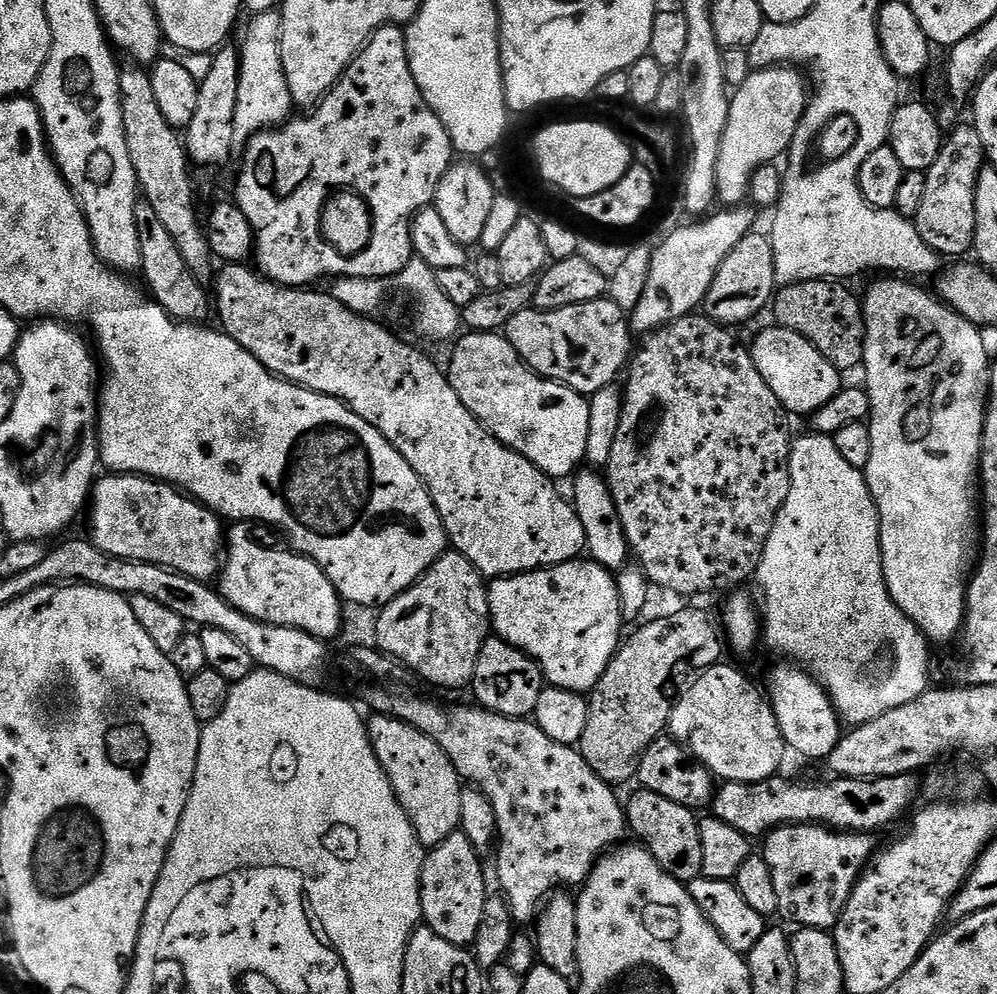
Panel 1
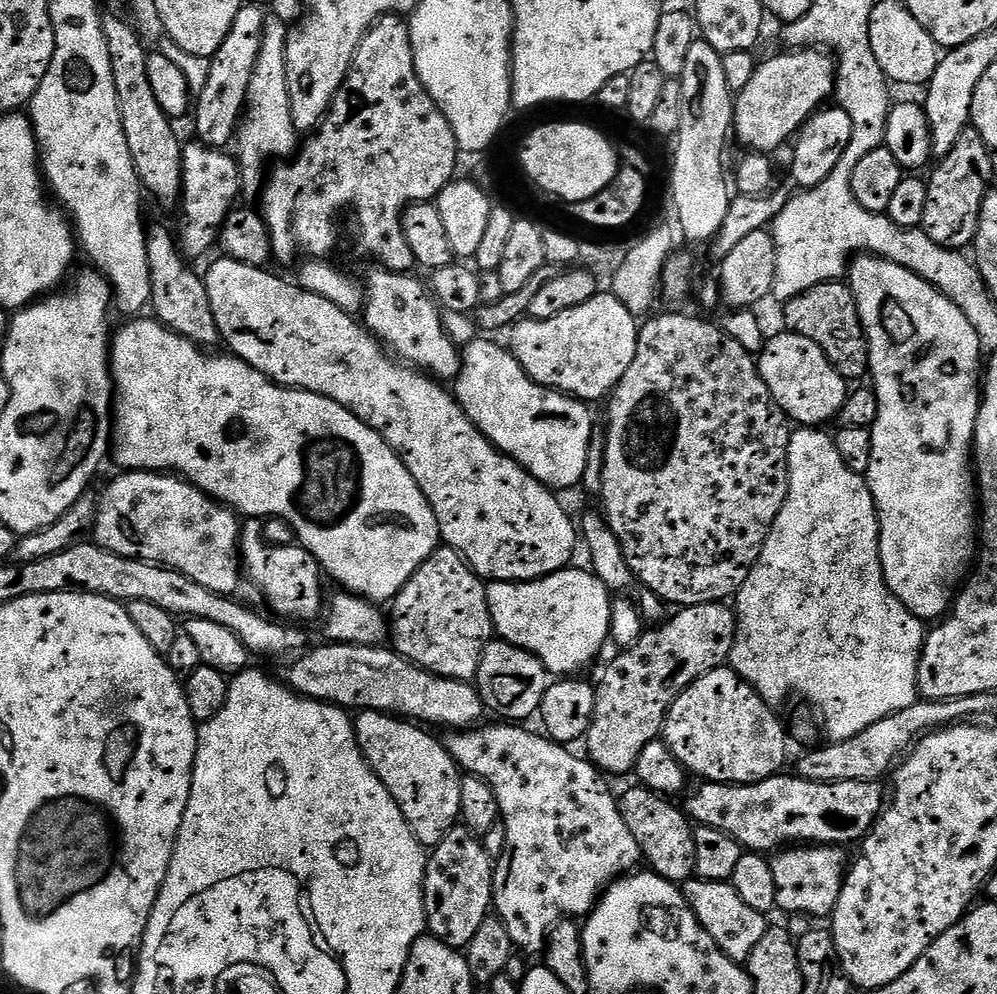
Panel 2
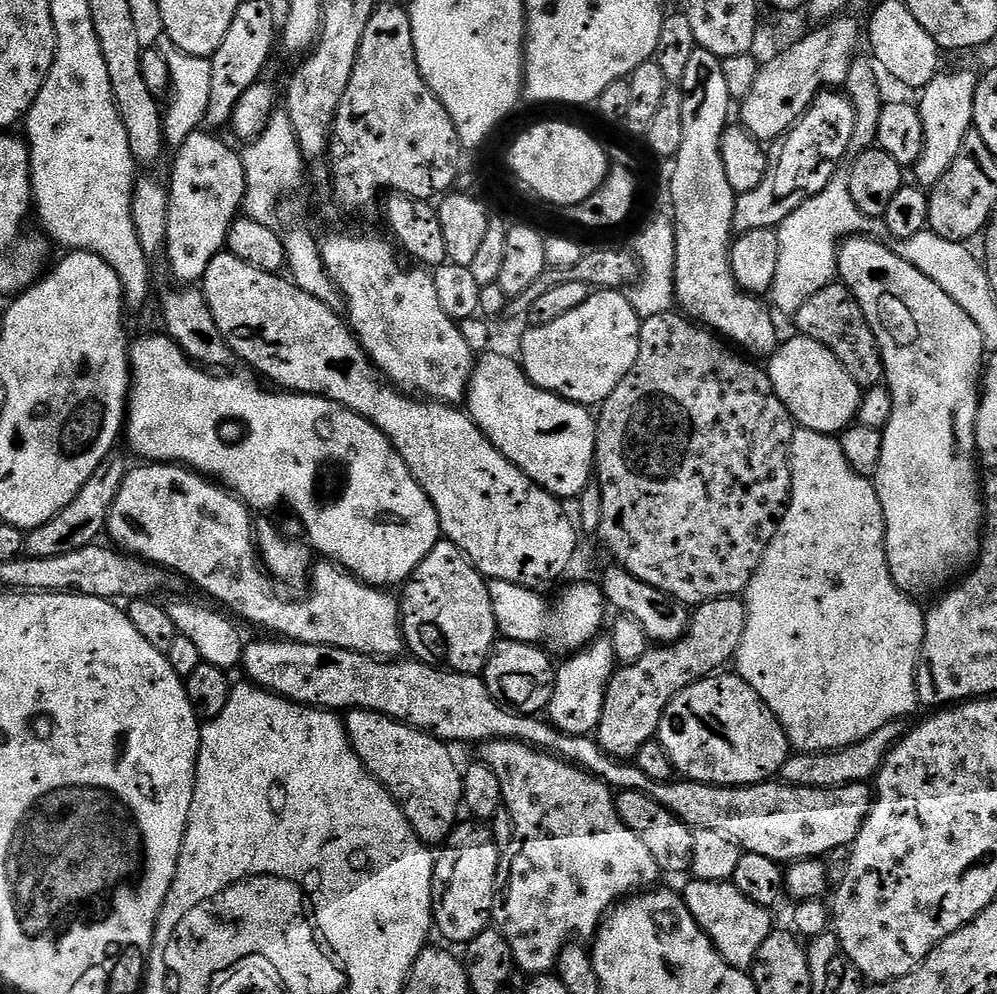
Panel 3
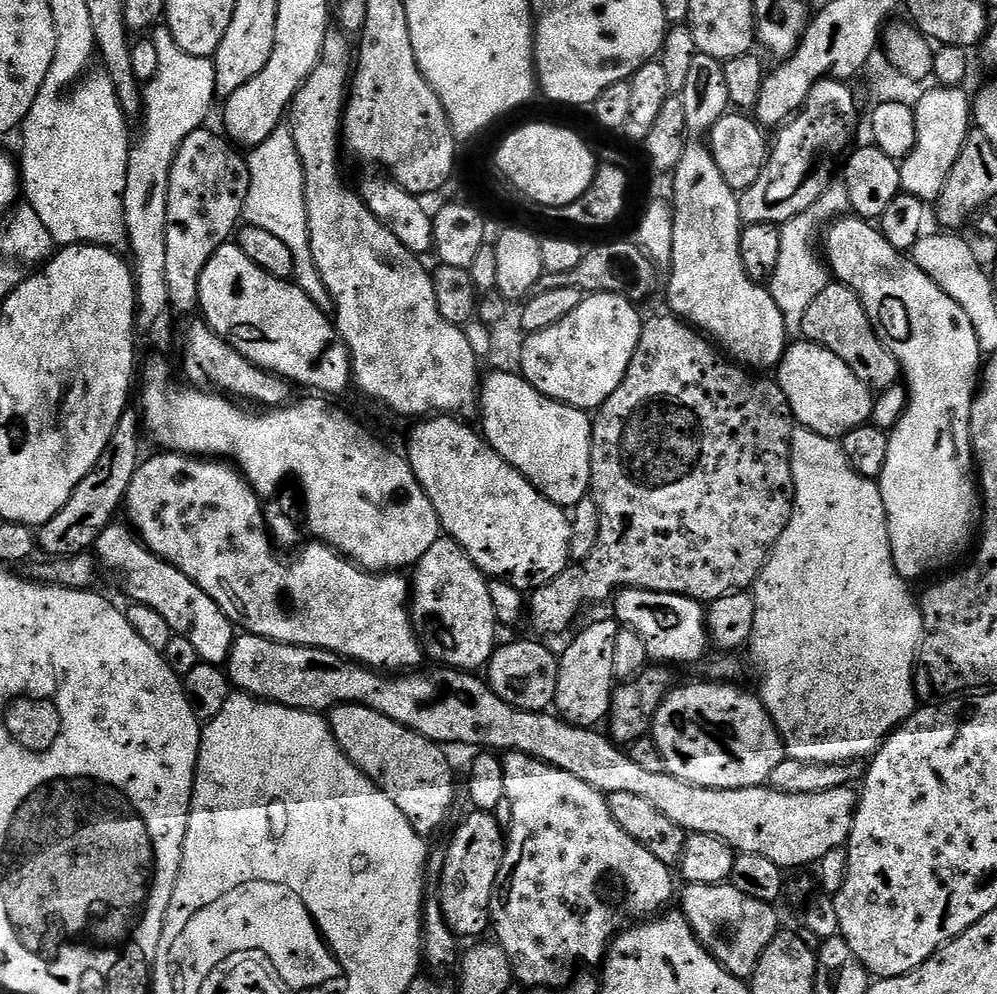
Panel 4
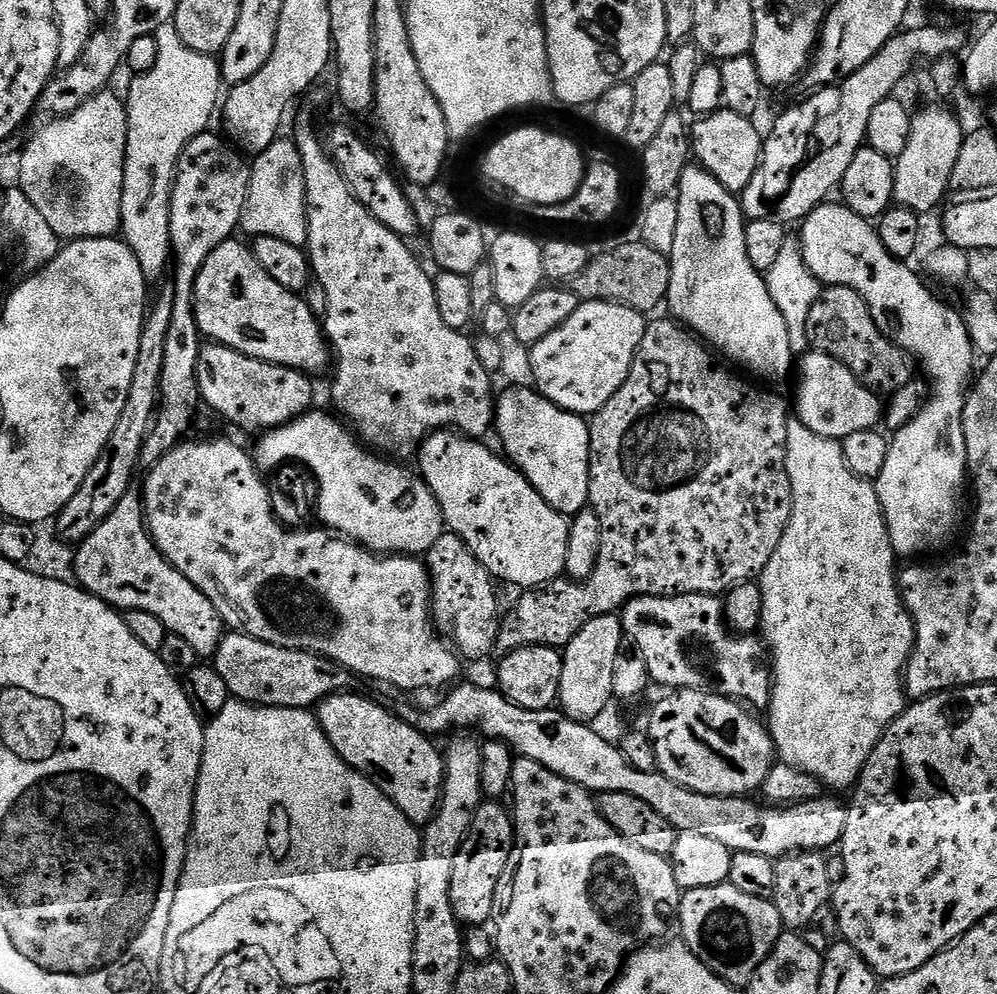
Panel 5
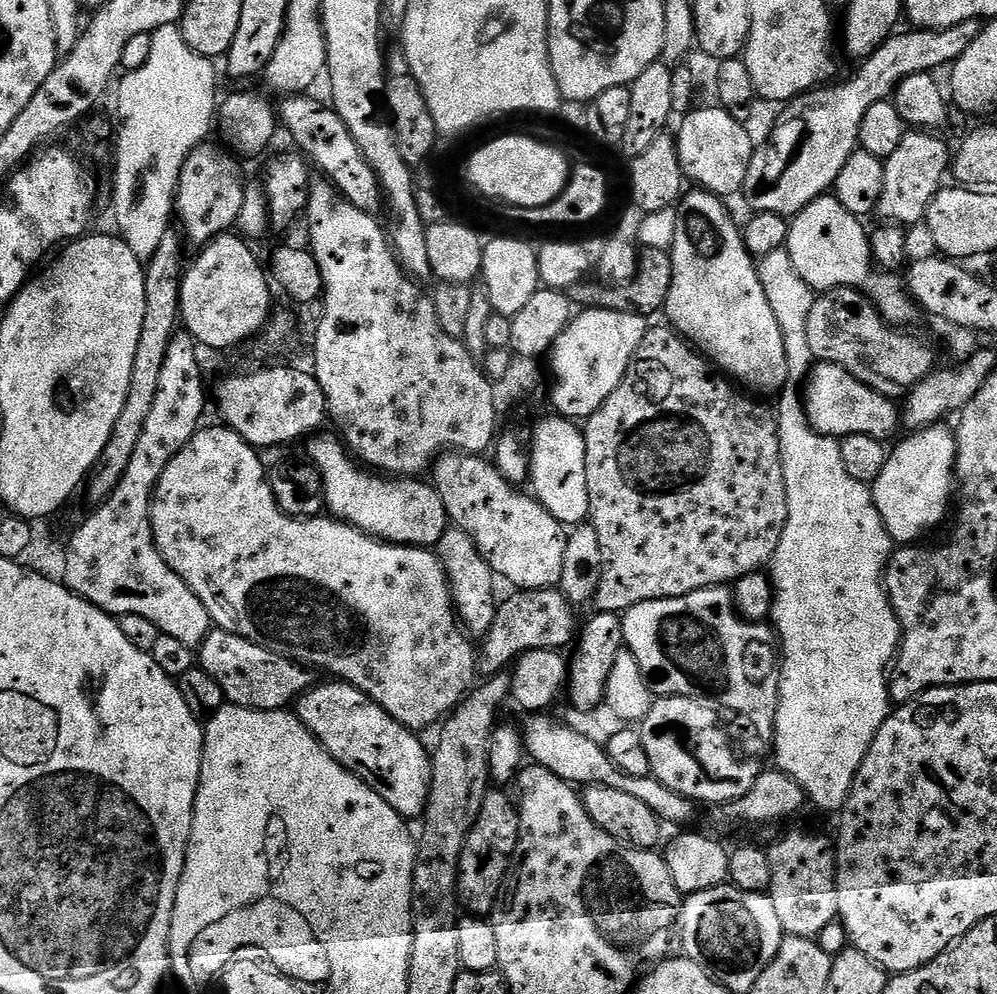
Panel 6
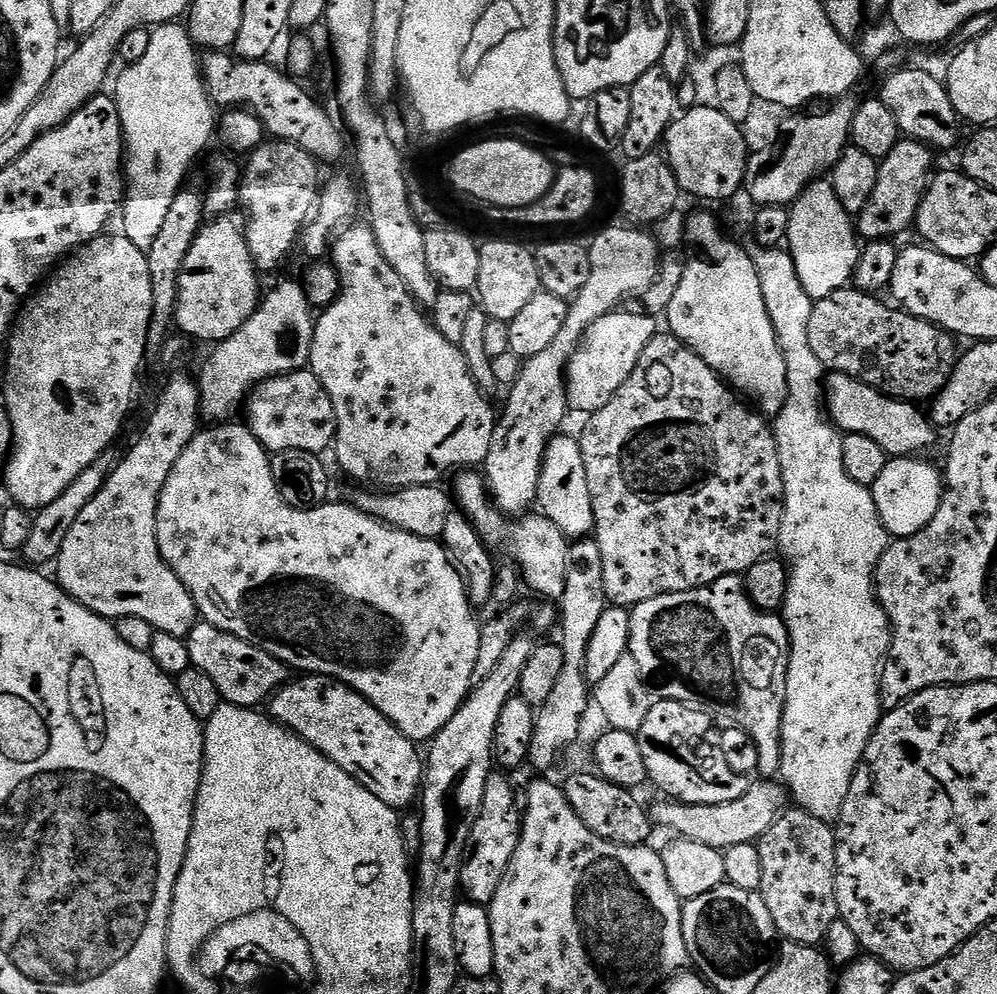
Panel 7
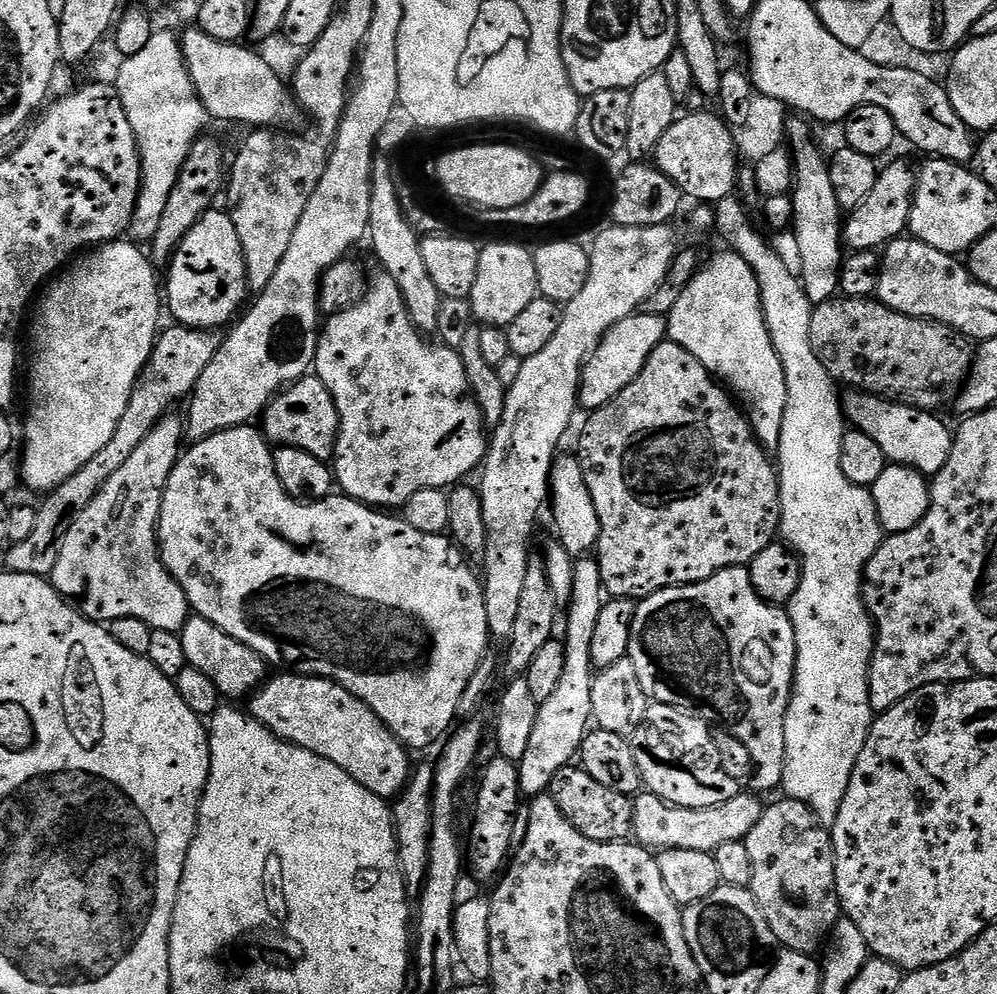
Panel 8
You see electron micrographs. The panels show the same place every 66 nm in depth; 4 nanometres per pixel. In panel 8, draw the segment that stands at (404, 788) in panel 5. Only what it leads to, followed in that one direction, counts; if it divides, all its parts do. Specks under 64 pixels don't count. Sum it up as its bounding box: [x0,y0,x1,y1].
[250,674,410,801]

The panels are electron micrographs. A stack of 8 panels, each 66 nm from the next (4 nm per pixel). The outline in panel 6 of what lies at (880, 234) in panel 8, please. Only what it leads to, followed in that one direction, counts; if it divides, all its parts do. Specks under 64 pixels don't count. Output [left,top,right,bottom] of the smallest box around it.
[875,130,950,226]

